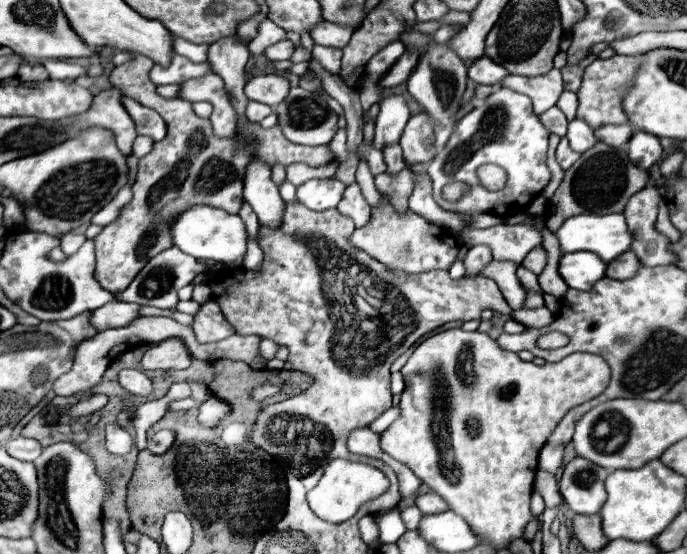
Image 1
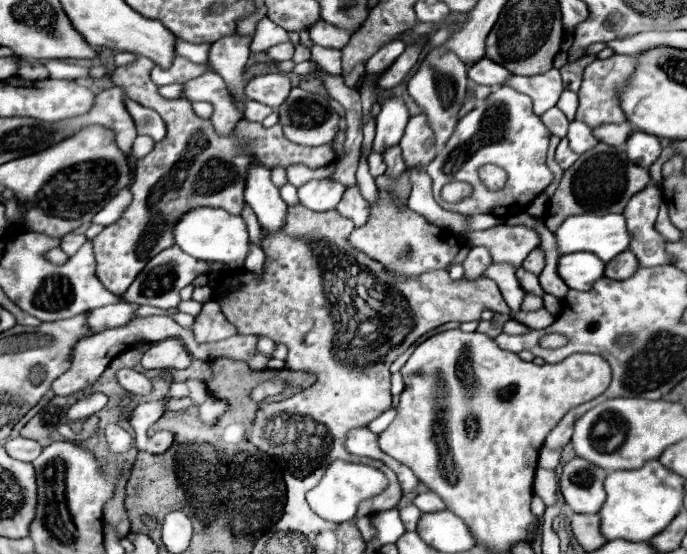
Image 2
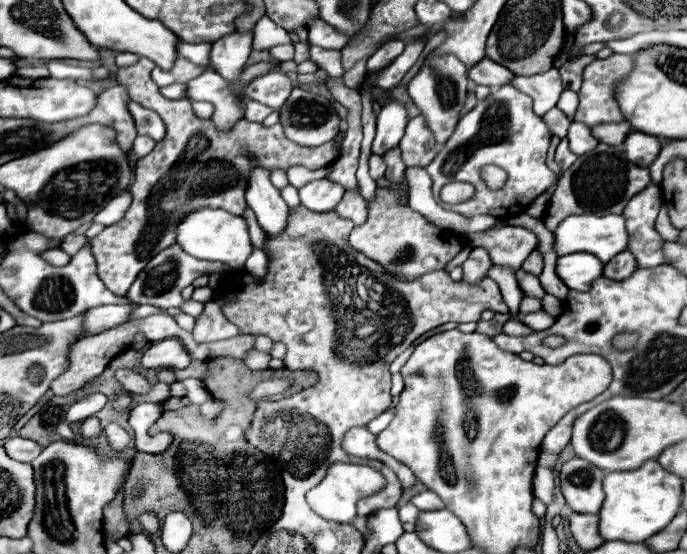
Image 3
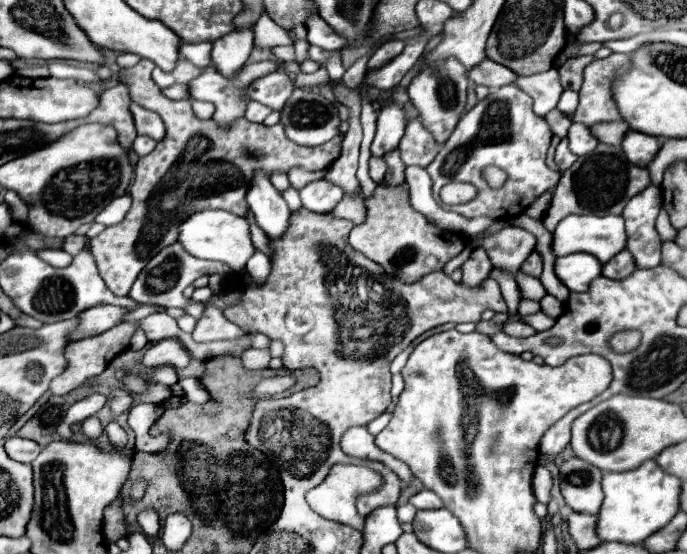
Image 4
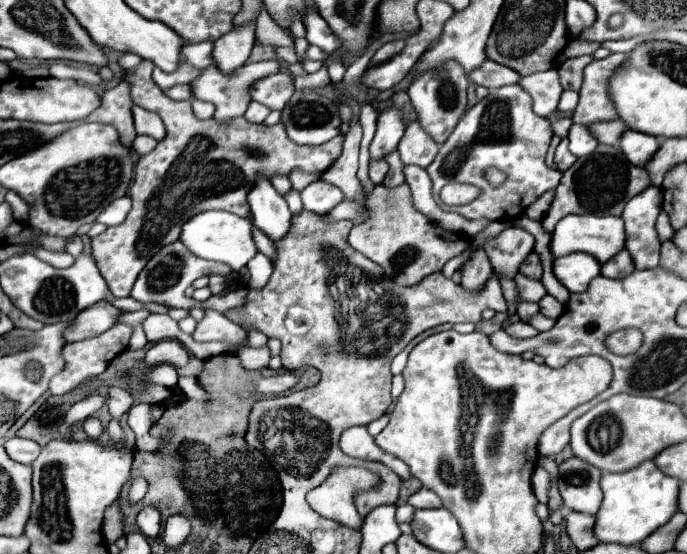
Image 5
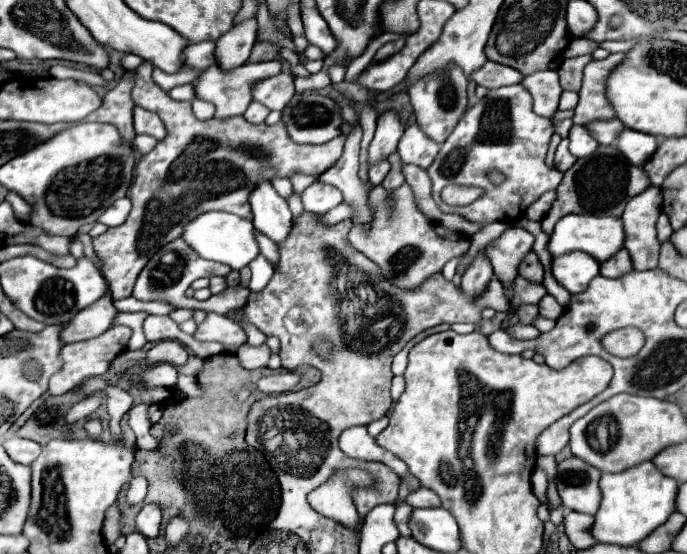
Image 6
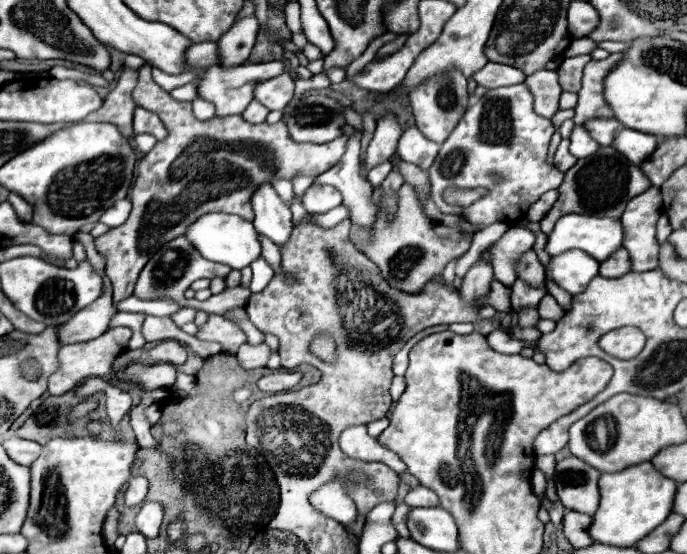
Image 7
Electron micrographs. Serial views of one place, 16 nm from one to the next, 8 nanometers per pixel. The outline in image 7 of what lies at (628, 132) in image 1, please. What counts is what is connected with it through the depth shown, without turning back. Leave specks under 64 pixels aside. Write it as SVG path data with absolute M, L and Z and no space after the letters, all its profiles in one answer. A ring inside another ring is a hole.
M604 118L604 120L590 120L584 124L584 128L588 128L590 136L598 144L610 146L610 144L614 144L614 136L622 128L622 124L616 118Z

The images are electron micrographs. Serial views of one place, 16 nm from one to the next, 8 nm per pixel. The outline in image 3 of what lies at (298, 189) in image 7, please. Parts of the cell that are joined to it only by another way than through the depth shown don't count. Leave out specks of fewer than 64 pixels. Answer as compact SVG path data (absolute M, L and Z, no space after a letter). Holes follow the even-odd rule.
M292 166L292 168L288 168L288 182L292 186L296 186L296 188L302 188L310 180L326 178L328 176L328 168L332 168L332 166L318 168L318 170L308 170L306 166Z

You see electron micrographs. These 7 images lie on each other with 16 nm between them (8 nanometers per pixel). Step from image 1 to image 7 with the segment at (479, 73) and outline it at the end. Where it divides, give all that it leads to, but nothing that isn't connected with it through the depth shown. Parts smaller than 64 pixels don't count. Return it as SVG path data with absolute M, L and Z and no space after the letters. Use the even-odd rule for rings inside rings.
M486 62L486 66L472 76L478 86L488 90L474 106L470 106L464 118L458 122L448 140L440 146L440 152L428 170L432 182L432 198L444 214L462 214L468 222L484 228L494 222L516 222L524 218L526 210L548 190L558 188L564 174L546 162L548 144L554 134L550 120L538 116L532 108L530 90L520 84L526 76L522 70ZM514 84L514 86L512 86ZM504 86L504 88L500 88ZM486 156L486 162L484 162ZM492 174L500 174L502 182L494 182ZM448 186L460 188L486 188L488 194L468 208L450 206L442 200L442 190Z

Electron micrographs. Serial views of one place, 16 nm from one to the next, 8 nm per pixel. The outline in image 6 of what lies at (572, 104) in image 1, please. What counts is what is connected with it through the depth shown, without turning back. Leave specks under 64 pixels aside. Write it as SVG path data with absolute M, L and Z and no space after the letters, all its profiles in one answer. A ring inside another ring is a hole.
M562 92L558 110L574 110L574 108L576 108L576 100L578 100L578 94L576 94L576 92Z

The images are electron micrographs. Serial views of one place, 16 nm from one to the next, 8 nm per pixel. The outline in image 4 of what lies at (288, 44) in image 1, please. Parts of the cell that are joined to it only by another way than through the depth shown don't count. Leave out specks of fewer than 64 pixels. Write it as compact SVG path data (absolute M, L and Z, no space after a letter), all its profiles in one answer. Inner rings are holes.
M276 46L272 48L272 54L280 62L295 62L294 46Z

